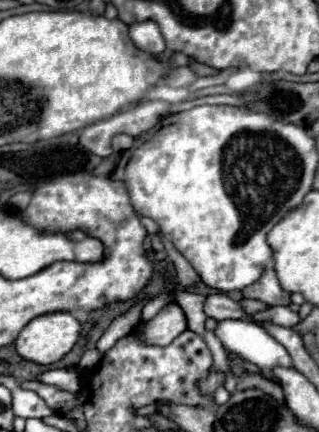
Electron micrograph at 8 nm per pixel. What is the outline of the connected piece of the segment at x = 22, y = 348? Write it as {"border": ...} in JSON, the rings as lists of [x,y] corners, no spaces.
{"border":[[[68,311],[46,313],[32,319],[16,339],[20,357],[38,365],[52,365],[72,351],[80,337],[80,323]]]}

